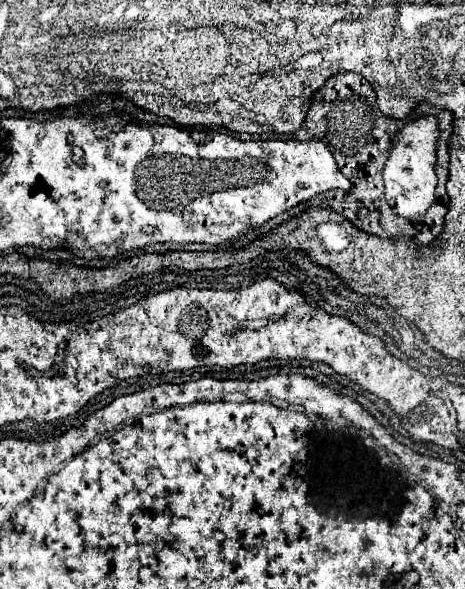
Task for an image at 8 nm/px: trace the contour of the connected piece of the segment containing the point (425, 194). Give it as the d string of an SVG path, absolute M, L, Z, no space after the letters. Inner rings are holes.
M422 116L410 120L396 132L392 146L388 150L388 160L384 164L384 184L386 184L386 200L392 210L402 218L418 218L428 212L432 202L436 200L434 190L438 184L436 178L436 148L440 140L440 120L436 116Z

